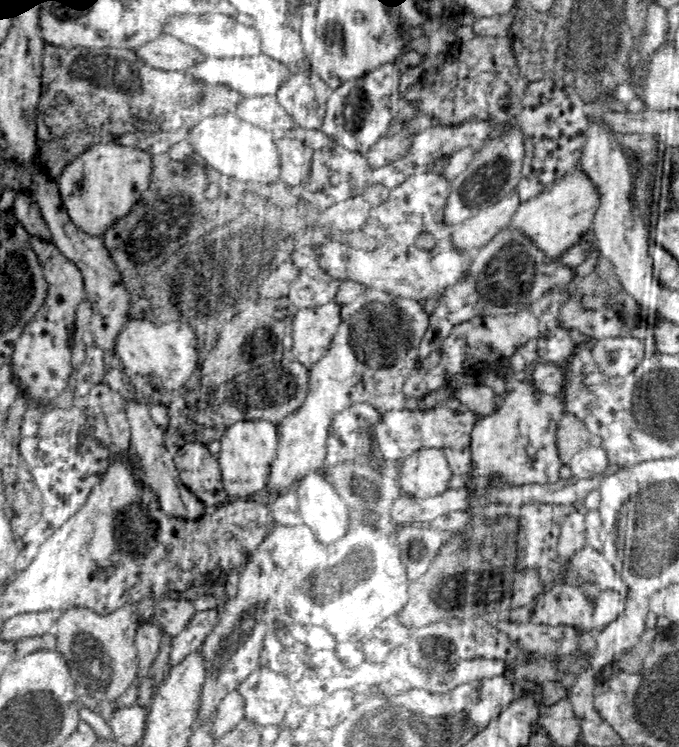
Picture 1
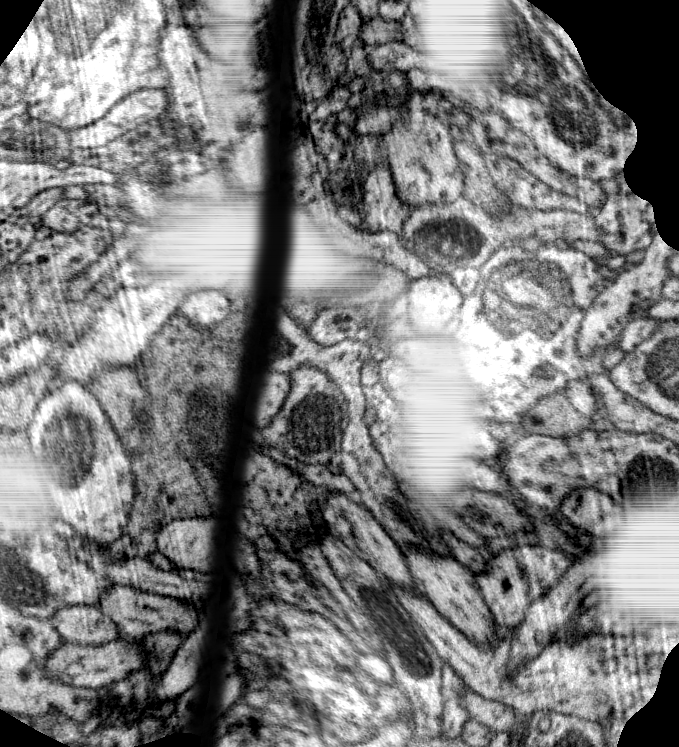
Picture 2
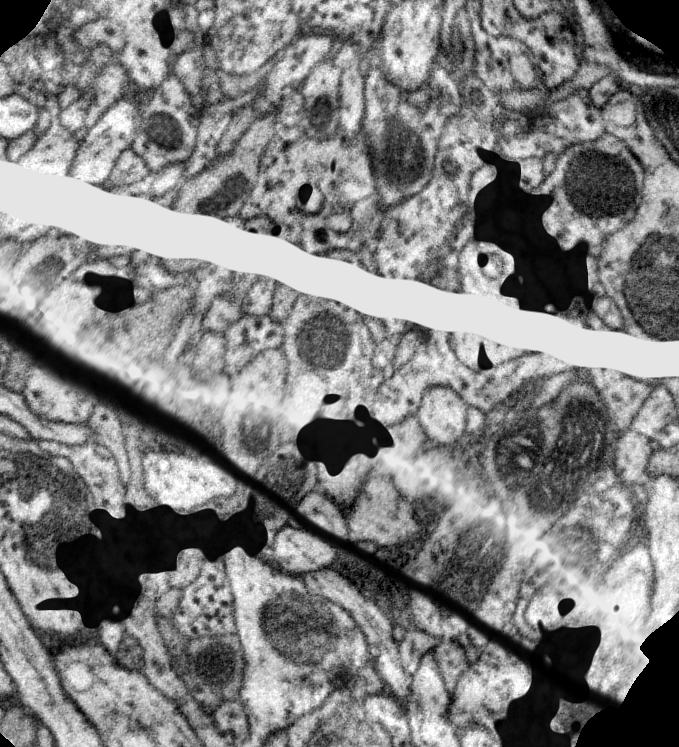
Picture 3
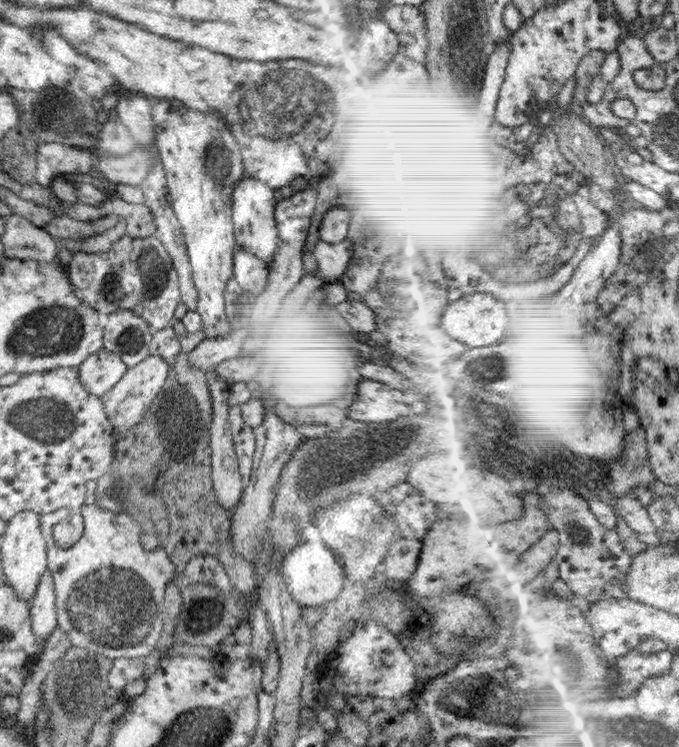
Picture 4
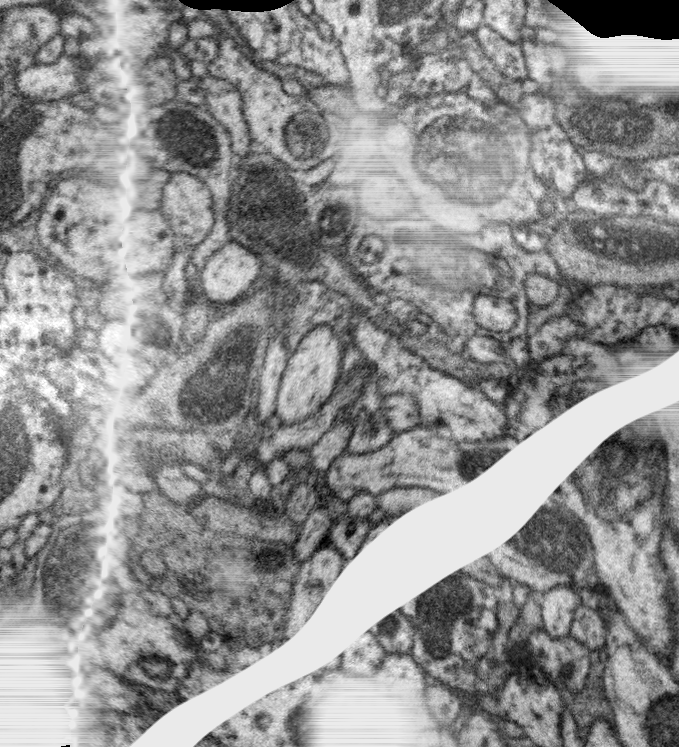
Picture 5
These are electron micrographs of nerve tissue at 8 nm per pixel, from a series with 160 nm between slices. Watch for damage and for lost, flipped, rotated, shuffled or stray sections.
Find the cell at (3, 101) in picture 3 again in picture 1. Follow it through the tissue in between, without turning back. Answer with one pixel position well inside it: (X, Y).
(303, 96)

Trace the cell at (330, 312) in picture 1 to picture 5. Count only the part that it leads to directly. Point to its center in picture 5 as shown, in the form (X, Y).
(311, 373)

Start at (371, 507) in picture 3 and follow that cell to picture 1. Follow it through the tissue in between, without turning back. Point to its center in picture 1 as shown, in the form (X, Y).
(319, 506)

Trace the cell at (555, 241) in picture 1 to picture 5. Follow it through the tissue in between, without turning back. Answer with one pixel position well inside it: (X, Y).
(459, 411)

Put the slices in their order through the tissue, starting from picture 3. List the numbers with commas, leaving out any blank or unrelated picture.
3, 1, 2, 4, 5

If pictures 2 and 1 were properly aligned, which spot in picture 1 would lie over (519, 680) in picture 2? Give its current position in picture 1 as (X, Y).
(618, 180)

